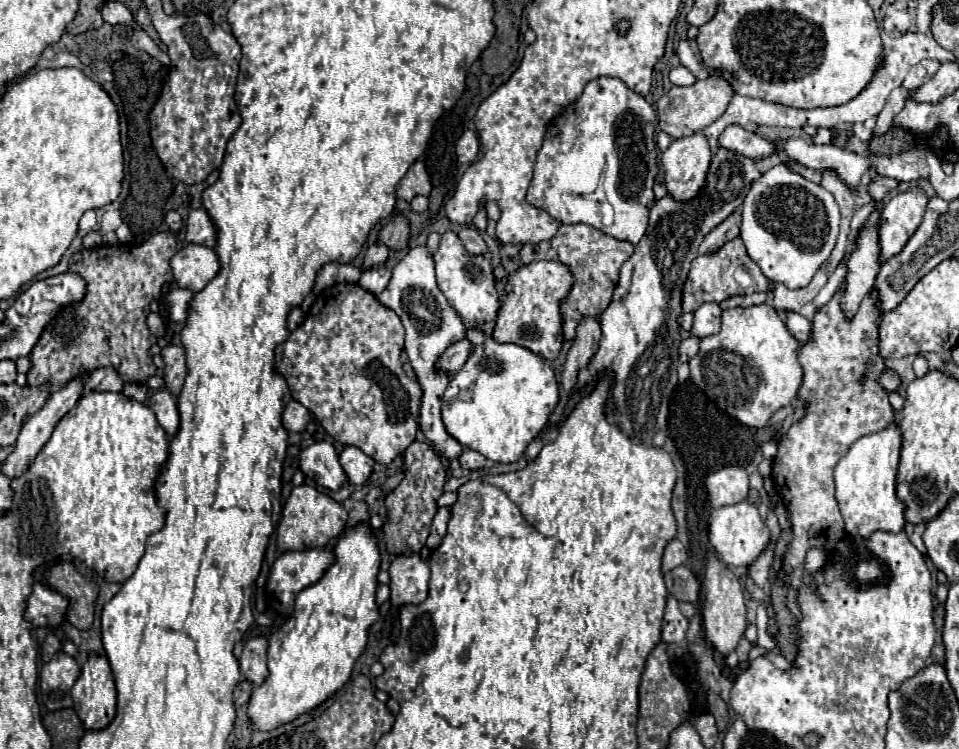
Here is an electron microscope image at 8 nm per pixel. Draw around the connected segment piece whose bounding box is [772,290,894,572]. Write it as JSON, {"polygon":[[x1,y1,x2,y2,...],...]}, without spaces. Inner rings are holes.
{"polygon":[[840,290,816,312,812,320,812,340,800,346,798,360,804,368,800,396,808,400,808,414,800,422,792,424,772,462,774,486,792,514,794,540,782,560,788,572,792,572,794,566,804,564,804,556,810,546,850,554,850,544,844,540,844,520,834,498,832,472,838,460,858,438,870,432,880,432,894,420,888,394,876,382,886,368,884,360,878,356,876,296,870,292,862,300,852,322,844,318,838,302],[862,374,866,374,864,384,860,384]]}

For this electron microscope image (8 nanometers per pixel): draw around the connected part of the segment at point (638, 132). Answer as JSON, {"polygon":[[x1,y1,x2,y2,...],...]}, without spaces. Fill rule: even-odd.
{"polygon":[[622,80,588,82,580,100,548,126,528,188,528,202,546,210,558,222,590,224,636,246,648,228,648,212,654,204,652,188,658,174,654,126,654,108]]}

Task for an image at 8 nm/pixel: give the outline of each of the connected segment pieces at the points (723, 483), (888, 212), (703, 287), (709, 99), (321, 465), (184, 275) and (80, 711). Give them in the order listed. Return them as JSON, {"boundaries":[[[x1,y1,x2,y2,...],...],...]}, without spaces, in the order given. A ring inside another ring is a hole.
{"boundaries":[[[728,466,708,476,706,488,708,488,710,506,722,508,722,506,744,502,750,490,750,480,744,468]],[[910,188,906,192,896,194,882,208,880,222,880,260,888,260,904,248,908,236,916,232,920,220,924,216,924,208,928,204,928,196,922,188]],[[734,238,730,242,726,242,722,248,718,248,712,254,702,254,692,262,688,280,684,284,684,296,682,296,682,308,684,312,692,312,696,308,700,308,704,302,724,302,730,296,744,296,744,294,754,294,754,292,770,292,774,290,774,284,760,272,760,268,750,260,750,256,746,254,746,248,742,244,742,240],[744,266,746,272,750,274,750,282,746,282,746,286,740,284,738,288,738,278,736,278,736,268]],[[712,70,708,78,698,80,692,86,684,86,684,88,672,86,670,92,666,92,658,100,658,126,662,132,670,134,670,138,674,140,682,136,690,136,698,130,704,130,714,120,718,120,728,108,732,96,734,96,732,82,720,70]],[[316,442,302,450,300,470,318,486,330,490,338,490,346,480,346,474,338,462,338,454,330,442]],[[188,244,172,258,172,272,182,288,200,292,220,272,220,260,214,248]],[[90,658,72,688,74,710,86,730,104,730,116,716,116,686,106,658]]]}

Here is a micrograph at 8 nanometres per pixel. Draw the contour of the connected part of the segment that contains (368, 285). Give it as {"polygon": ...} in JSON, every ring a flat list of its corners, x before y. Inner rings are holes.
{"polygon":[[376,266,372,270,362,272,358,284,372,294,380,294,388,286,390,278,392,278,392,270,388,270,386,266]]}

